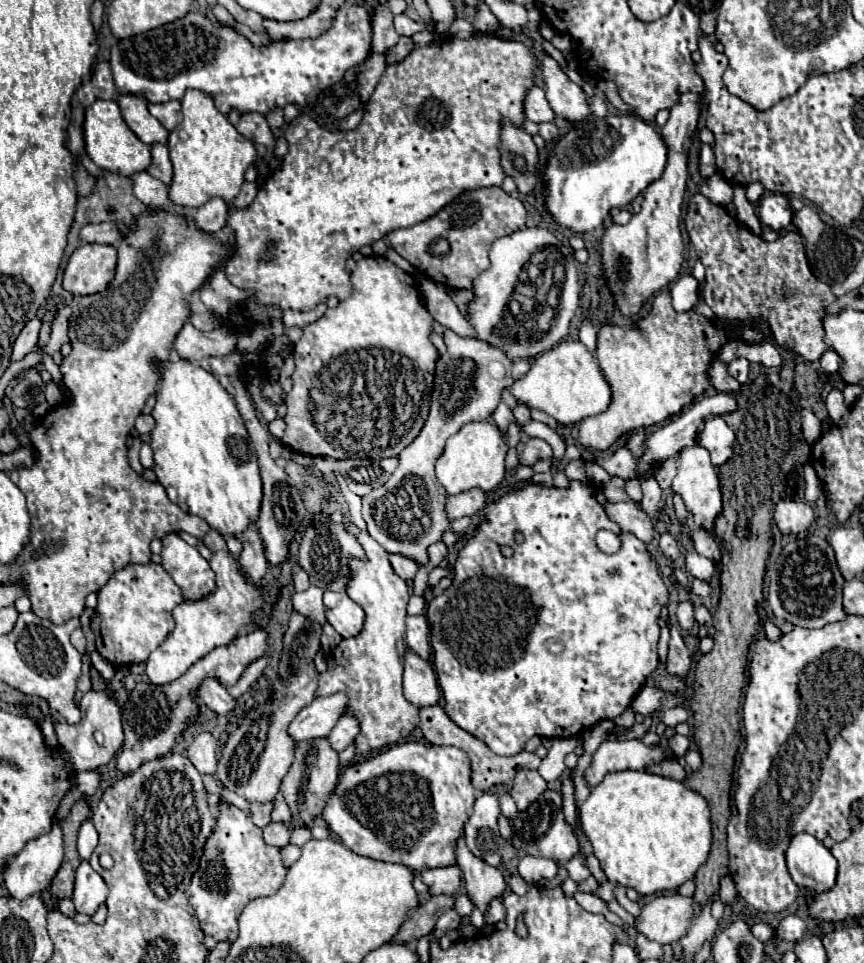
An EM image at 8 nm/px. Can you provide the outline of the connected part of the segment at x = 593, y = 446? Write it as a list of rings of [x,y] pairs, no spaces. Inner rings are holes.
[[[661,291],[655,297],[651,313],[641,319],[637,327],[623,329],[603,325],[595,357],[611,387],[611,405],[605,413],[581,421],[577,441],[591,451],[607,451],[621,435],[663,423],[667,417],[679,413],[697,395],[711,387],[705,371],[717,357],[719,347],[728,341],[728,327],[746,343],[763,341],[763,334],[757,333],[752,325],[711,325],[711,321],[693,309],[677,313],[671,307],[669,291]]]

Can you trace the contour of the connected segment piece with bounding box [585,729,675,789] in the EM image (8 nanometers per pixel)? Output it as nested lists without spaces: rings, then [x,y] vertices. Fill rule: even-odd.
[[[667,729],[661,743],[655,749],[645,747],[639,739],[615,739],[615,741],[605,739],[593,753],[591,765],[585,769],[587,787],[589,789],[597,787],[607,773],[625,769],[643,769],[647,763],[657,763],[659,759],[665,759],[663,743],[673,733],[675,729],[673,731]]]

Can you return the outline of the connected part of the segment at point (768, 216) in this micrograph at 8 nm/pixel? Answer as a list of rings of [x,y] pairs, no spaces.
[[[767,195],[759,201],[757,207],[759,219],[761,223],[765,223],[771,229],[785,229],[787,225],[791,225],[793,219],[793,209],[789,205],[789,197],[787,195]]]

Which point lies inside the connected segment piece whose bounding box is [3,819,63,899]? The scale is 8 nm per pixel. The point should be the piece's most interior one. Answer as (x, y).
(30, 872)

